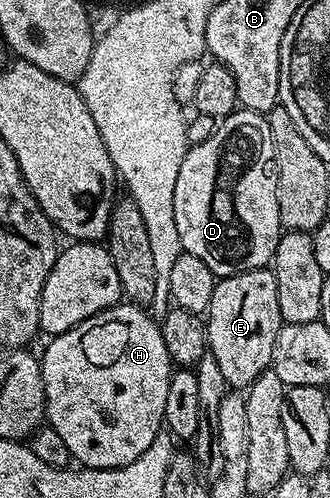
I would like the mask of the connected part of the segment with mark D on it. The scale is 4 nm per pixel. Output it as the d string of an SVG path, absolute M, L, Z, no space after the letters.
M238 108L218 124L211 139L203 139L203 143L190 145L185 150L179 179L175 179L175 227L179 231L182 250L203 259L218 279L263 269L272 262L283 230L277 198L277 160L266 114Z

